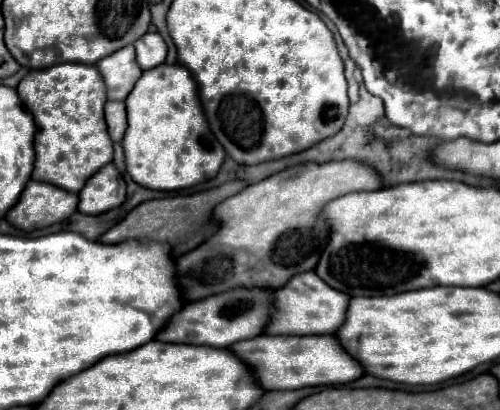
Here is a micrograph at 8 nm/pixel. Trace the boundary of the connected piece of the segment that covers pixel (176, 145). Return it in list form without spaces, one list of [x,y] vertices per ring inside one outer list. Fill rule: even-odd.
[[[158,65],[138,79],[126,99],[128,129],[122,141],[130,177],[148,189],[172,191],[204,183],[218,175],[226,151],[214,139],[190,71],[182,65]]]

